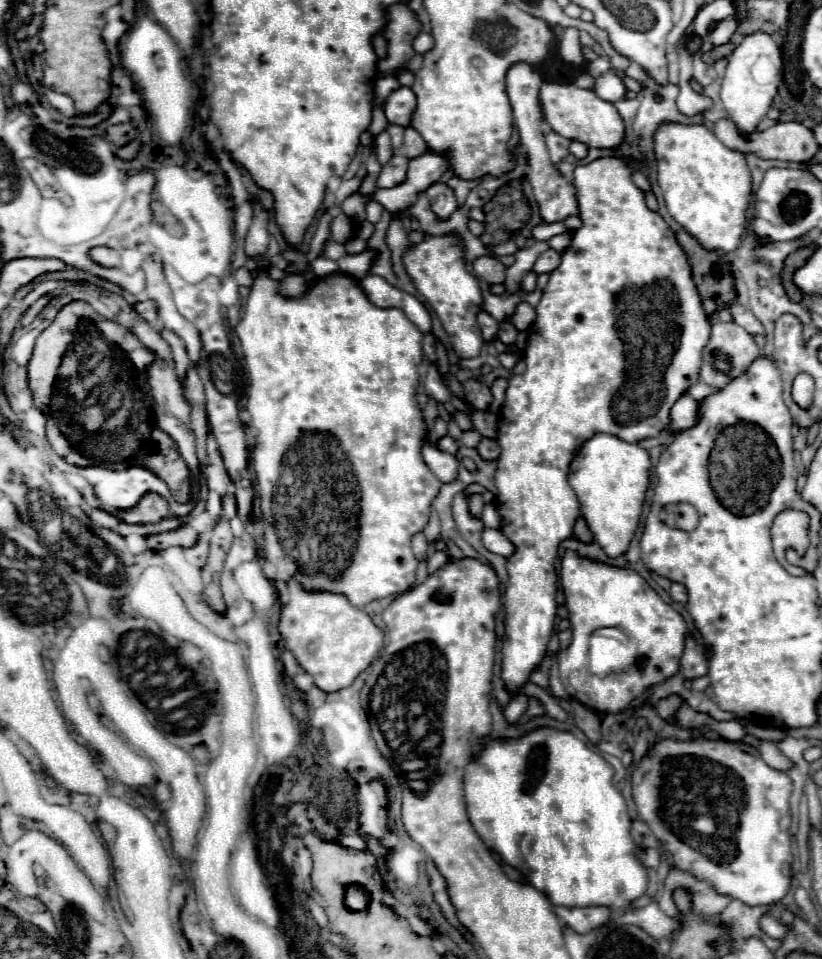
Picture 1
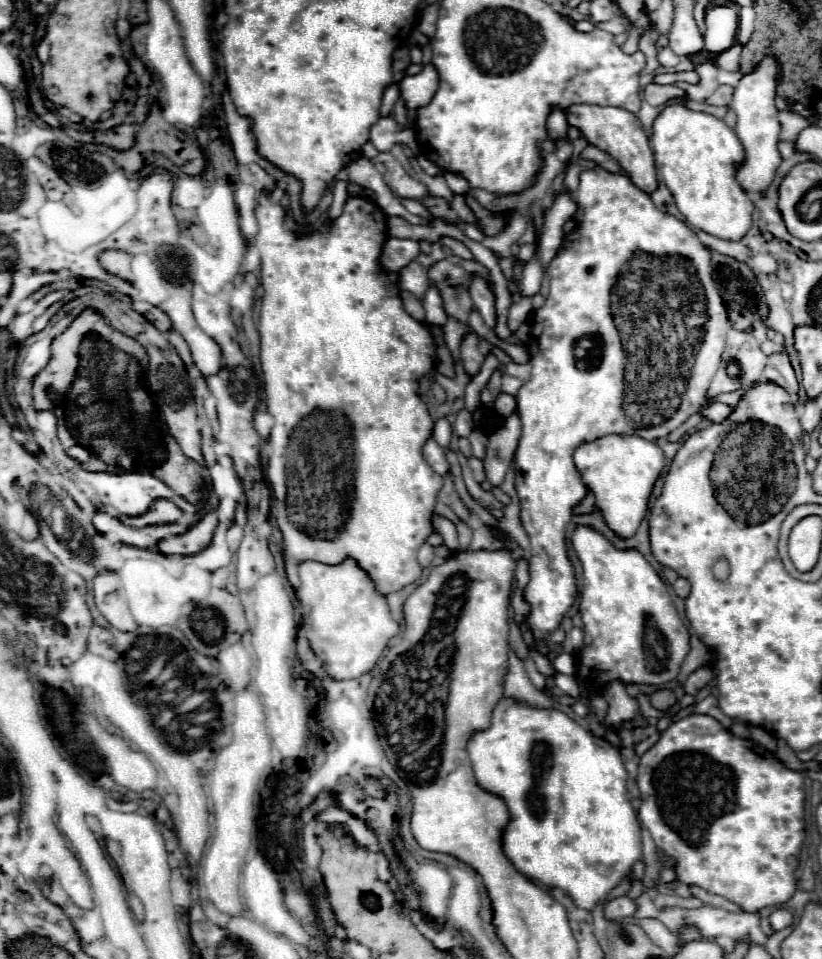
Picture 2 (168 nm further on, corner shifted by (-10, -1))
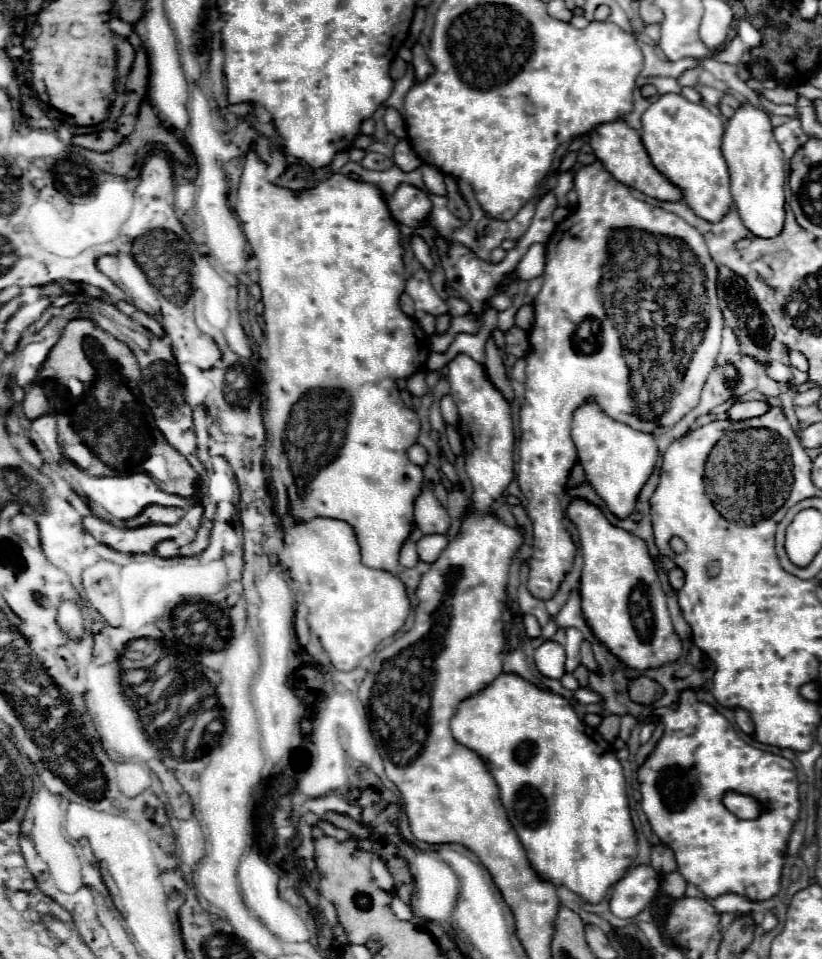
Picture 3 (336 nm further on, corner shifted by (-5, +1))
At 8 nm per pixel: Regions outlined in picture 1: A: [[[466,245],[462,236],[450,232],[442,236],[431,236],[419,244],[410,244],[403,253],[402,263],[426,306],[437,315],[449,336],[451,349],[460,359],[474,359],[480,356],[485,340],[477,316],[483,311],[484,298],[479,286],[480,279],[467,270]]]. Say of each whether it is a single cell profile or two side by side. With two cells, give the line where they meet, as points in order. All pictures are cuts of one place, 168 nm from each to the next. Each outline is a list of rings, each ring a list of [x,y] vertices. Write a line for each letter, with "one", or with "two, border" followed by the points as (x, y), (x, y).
A: one

